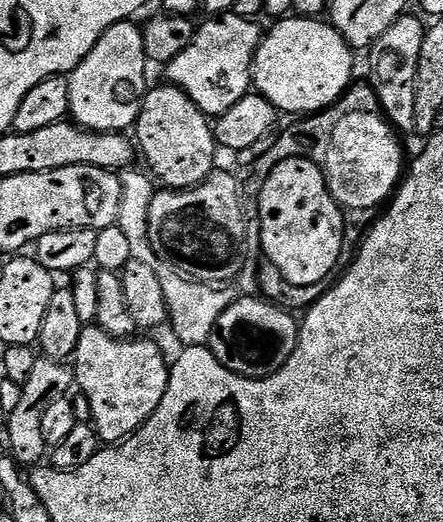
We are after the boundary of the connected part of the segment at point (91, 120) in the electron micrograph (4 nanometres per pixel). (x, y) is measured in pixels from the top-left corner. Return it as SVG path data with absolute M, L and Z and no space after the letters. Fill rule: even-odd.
M134 19L122 20L101 34L97 46L69 73L69 116L80 128L96 134L134 129L148 94L145 38Z

